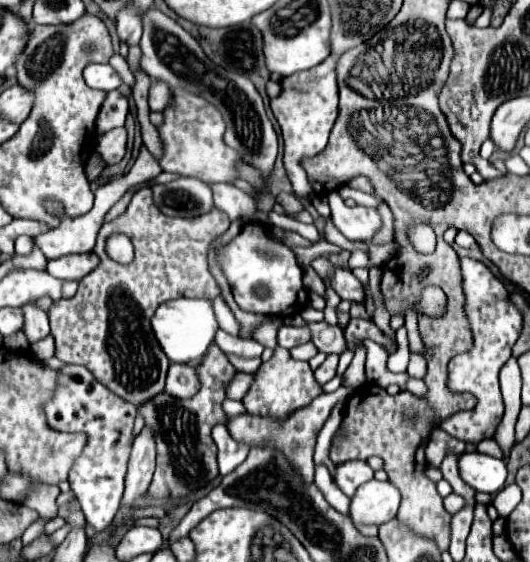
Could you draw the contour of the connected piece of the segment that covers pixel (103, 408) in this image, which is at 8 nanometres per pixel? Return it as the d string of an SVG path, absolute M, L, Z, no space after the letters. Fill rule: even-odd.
M64 365L58 377L56 397L46 405L46 421L52 429L66 433L86 433L88 441L84 447L84 497L80 497L80 507L86 521L98 529L106 531L120 507L124 493L124 477L128 469L134 417L138 407L120 399L116 393L106 389L96 381L96 377L80 365Z

